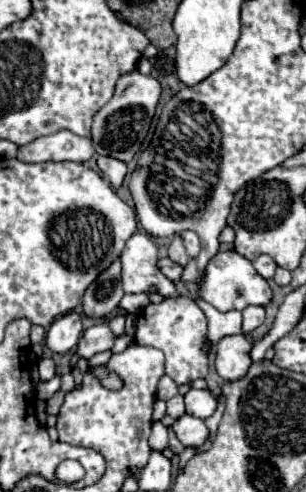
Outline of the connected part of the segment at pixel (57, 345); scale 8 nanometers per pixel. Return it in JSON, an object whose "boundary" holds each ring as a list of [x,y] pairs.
{"boundary":[[[71,311],[53,321],[53,325],[47,331],[47,347],[55,353],[65,353],[77,347],[81,335],[83,335],[83,315]]]}

